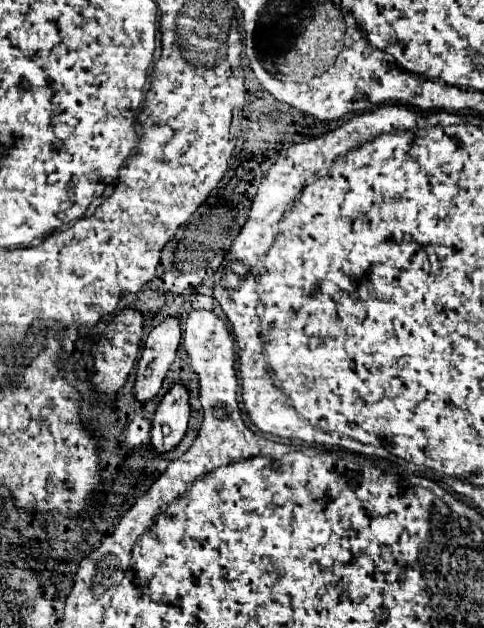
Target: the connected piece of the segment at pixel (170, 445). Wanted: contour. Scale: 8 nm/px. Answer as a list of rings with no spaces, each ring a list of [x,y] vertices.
[[[175,384],[159,402],[153,426],[151,426],[151,446],[157,454],[173,450],[187,432],[189,422],[189,394],[183,386]]]

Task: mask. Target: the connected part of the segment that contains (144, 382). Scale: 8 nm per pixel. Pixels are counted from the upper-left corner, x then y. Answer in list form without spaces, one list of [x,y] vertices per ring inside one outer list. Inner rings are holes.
[[[167,318],[145,340],[135,376],[135,400],[147,402],[157,396],[181,340],[179,318]]]

